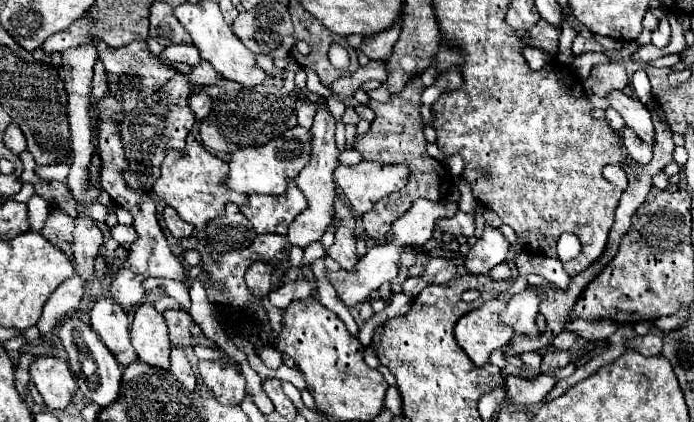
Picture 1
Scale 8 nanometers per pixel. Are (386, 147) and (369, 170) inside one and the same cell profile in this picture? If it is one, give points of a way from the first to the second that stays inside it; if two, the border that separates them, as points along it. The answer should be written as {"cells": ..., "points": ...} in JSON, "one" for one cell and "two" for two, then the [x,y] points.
{"cells":"two","points":[[371,210],[377,201],[391,193],[399,192],[405,187],[410,171],[406,165],[383,165],[383,163],[376,161],[364,160]]}

